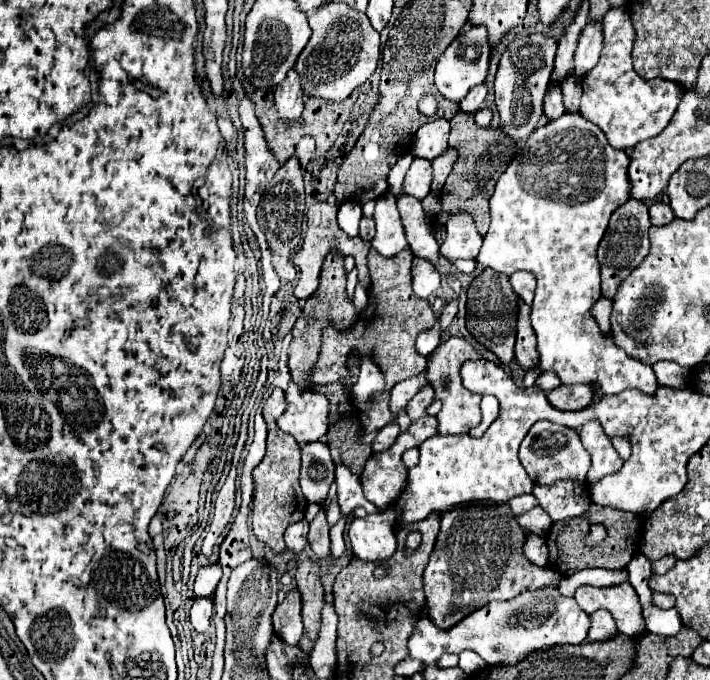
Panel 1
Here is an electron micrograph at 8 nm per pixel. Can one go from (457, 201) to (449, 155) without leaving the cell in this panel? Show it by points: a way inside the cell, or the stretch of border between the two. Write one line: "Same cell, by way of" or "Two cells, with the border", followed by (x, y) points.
Two cells, with the border (440, 192), (459, 156), (459, 149), (457, 147), (449, 147)

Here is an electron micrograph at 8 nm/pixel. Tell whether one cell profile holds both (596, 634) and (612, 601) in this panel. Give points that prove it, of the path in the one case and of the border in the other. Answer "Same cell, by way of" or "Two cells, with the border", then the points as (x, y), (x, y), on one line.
Two cells, with the border (590, 615), (592, 614), (592, 612), (595, 612), (596, 610), (607, 610), (614, 617), (619, 633)

